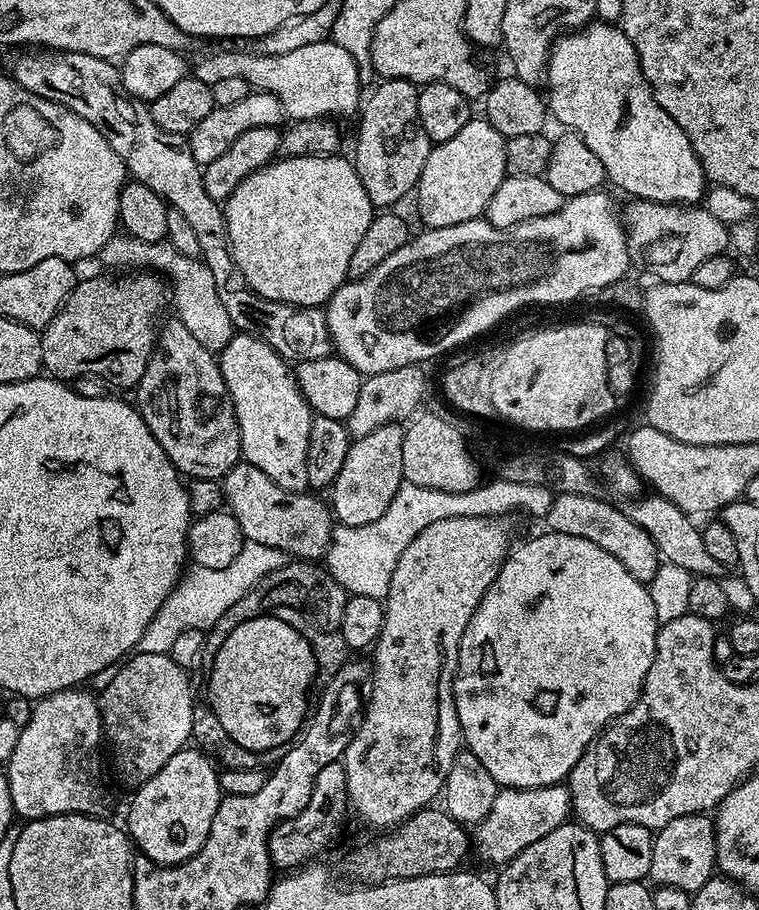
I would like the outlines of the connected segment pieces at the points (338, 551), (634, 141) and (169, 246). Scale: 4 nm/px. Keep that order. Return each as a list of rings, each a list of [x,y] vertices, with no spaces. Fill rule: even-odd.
[[[503,478],[485,479],[476,487],[465,492],[447,492],[434,490],[426,486],[414,486],[411,482],[401,484],[394,502],[386,506],[386,514],[375,522],[366,522],[366,526],[333,527],[332,541],[328,544],[326,567],[344,591],[353,596],[365,596],[383,601],[390,590],[390,578],[394,578],[394,566],[402,558],[402,550],[434,522],[442,518],[462,518],[463,516],[507,517],[507,512],[516,512],[521,508],[532,516],[547,517],[554,499],[553,492],[546,486],[530,482],[510,482]]]
[[[589,22],[583,28],[561,36],[548,56],[547,88],[546,108],[551,119],[553,116],[558,123],[564,124],[560,126],[567,131],[577,132],[582,142],[598,154],[604,175],[614,187],[629,192],[629,197],[659,204],[696,206],[705,199],[706,177],[694,154],[694,146],[690,146],[690,138],[686,138],[682,126],[678,126],[652,96],[638,54],[630,38],[626,38],[623,27]]]
[[[118,232],[106,242],[98,257],[99,263],[110,266],[112,270],[122,270],[124,266],[138,266],[137,269],[153,271],[168,279],[172,287],[172,304],[176,306],[176,316],[180,319],[186,330],[206,349],[218,354],[235,336],[236,331],[230,322],[230,314],[226,311],[218,290],[215,289],[215,281],[211,276],[210,268],[203,259],[188,258],[178,254],[172,243],[160,240],[158,243],[142,242],[125,232]]]

